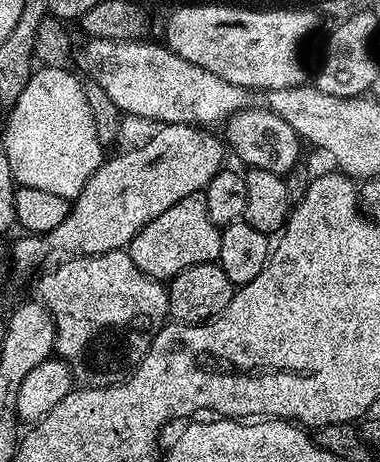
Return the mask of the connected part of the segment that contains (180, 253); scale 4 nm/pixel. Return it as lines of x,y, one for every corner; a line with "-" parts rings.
199,194
180,198
176,206
168,206
160,218
152,218
148,226
144,226
135,234
128,245
132,262
146,276
154,280
168,282
180,270
188,270
188,266
197,264
213,264
220,258
220,238
222,228
212,222
212,214
208,214
205,195

